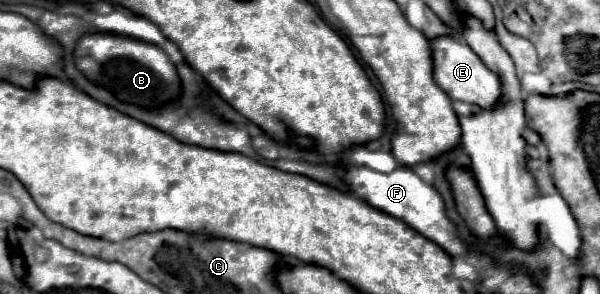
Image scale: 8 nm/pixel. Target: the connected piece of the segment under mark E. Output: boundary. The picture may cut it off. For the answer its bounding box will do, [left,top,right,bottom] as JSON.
[431,38,503,110]

